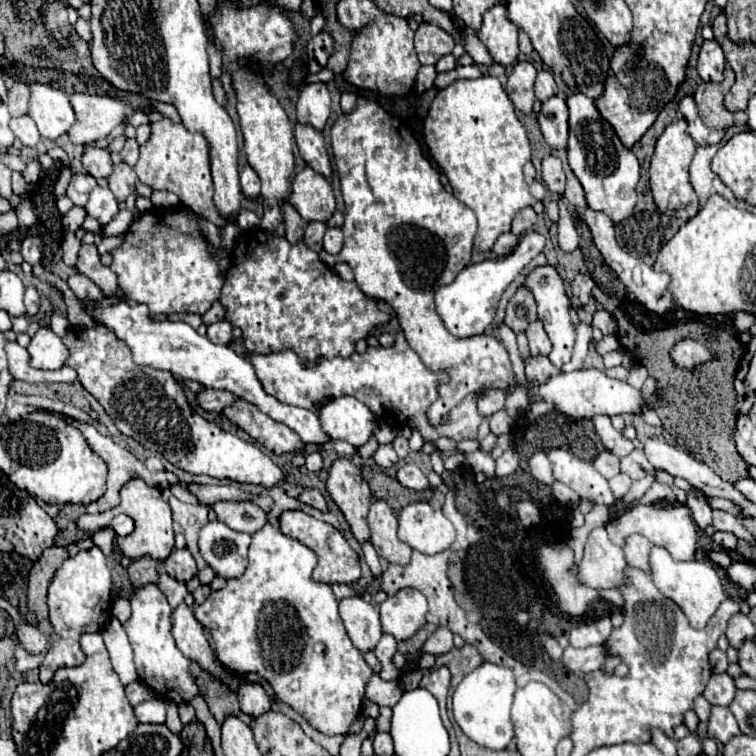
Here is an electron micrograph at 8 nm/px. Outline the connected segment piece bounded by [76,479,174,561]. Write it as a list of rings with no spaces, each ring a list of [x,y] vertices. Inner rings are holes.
[[[132,479],[124,489],[122,489],[122,501],[120,505],[116,505],[114,509],[110,511],[104,511],[104,513],[96,513],[96,515],[90,515],[90,513],[84,513],[80,515],[80,519],[76,521],[80,529],[84,531],[90,531],[90,533],[96,533],[104,527],[110,527],[110,521],[114,515],[118,513],[126,513],[128,517],[132,517],[134,521],[134,531],[126,537],[116,537],[116,543],[120,547],[120,551],[130,557],[130,559],[140,559],[144,555],[150,555],[152,559],[158,559],[158,561],[164,561],[170,551],[174,549],[174,529],[172,529],[172,511],[170,511],[170,505],[168,501],[164,501],[162,497],[162,491],[156,489],[156,487],[148,487],[142,479]]]

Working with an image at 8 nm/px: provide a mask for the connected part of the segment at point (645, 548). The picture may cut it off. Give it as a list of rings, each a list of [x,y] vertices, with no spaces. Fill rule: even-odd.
[[[636,533],[628,537],[624,545],[624,557],[630,567],[648,571],[648,553],[650,553],[650,541],[646,537],[640,537]]]

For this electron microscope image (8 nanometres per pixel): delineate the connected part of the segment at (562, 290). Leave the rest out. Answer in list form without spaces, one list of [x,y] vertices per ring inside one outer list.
[[[542,265],[542,267],[534,267],[524,283],[522,283],[528,291],[532,291],[536,303],[538,303],[538,315],[540,315],[540,321],[544,325],[544,331],[548,333],[550,341],[554,343],[554,349],[552,353],[548,355],[550,361],[558,367],[562,367],[566,361],[570,361],[572,357],[572,349],[574,349],[574,339],[576,339],[576,329],[570,321],[570,299],[566,295],[566,285],[562,281],[562,277],[558,275],[556,267],[552,265]]]

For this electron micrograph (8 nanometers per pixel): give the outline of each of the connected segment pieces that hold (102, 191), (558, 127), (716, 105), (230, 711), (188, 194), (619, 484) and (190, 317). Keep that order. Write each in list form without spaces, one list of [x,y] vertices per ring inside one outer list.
[[[96,185],[90,191],[90,201],[86,205],[86,213],[94,219],[98,219],[100,225],[108,225],[112,221],[112,217],[120,211],[118,201],[114,199],[112,191],[108,187],[100,187]]]
[[[550,97],[542,103],[542,109],[538,113],[538,125],[542,131],[544,141],[552,149],[566,149],[568,139],[568,109],[566,101],[560,97]]]
[[[728,67],[724,71],[724,81],[720,81],[720,83],[702,83],[694,93],[698,113],[704,121],[704,125],[708,125],[710,129],[726,129],[726,127],[732,127],[732,125],[742,127],[748,121],[744,111],[730,113],[722,103],[724,95],[730,91],[732,83],[734,83],[734,71]]]
[[[198,663],[190,665],[190,673],[192,673],[192,679],[196,681],[196,685],[200,689],[200,695],[206,699],[210,713],[214,715],[214,719],[218,723],[224,723],[224,717],[228,717],[228,715],[240,717],[246,725],[252,723],[252,717],[240,711],[236,693],[232,693],[222,681],[218,681],[210,673],[206,673]]]
[[[166,117],[162,121],[150,123],[150,129],[152,135],[144,145],[140,145],[140,159],[134,165],[138,179],[152,189],[170,191],[178,195],[182,205],[212,221],[214,225],[226,225],[212,201],[214,185],[210,175],[210,147],[206,137],[202,133],[190,133],[188,129],[184,129],[182,123],[172,123]]]
[[[618,473],[616,477],[612,477],[610,481],[610,487],[612,487],[612,491],[616,493],[616,497],[622,497],[628,489],[630,489],[630,483],[632,483],[632,479],[626,475],[626,473]]]
[[[174,313],[174,315],[170,315],[170,319],[172,321],[184,321],[184,323],[192,325],[194,329],[198,329],[202,323],[202,315],[196,315],[196,313]]]

